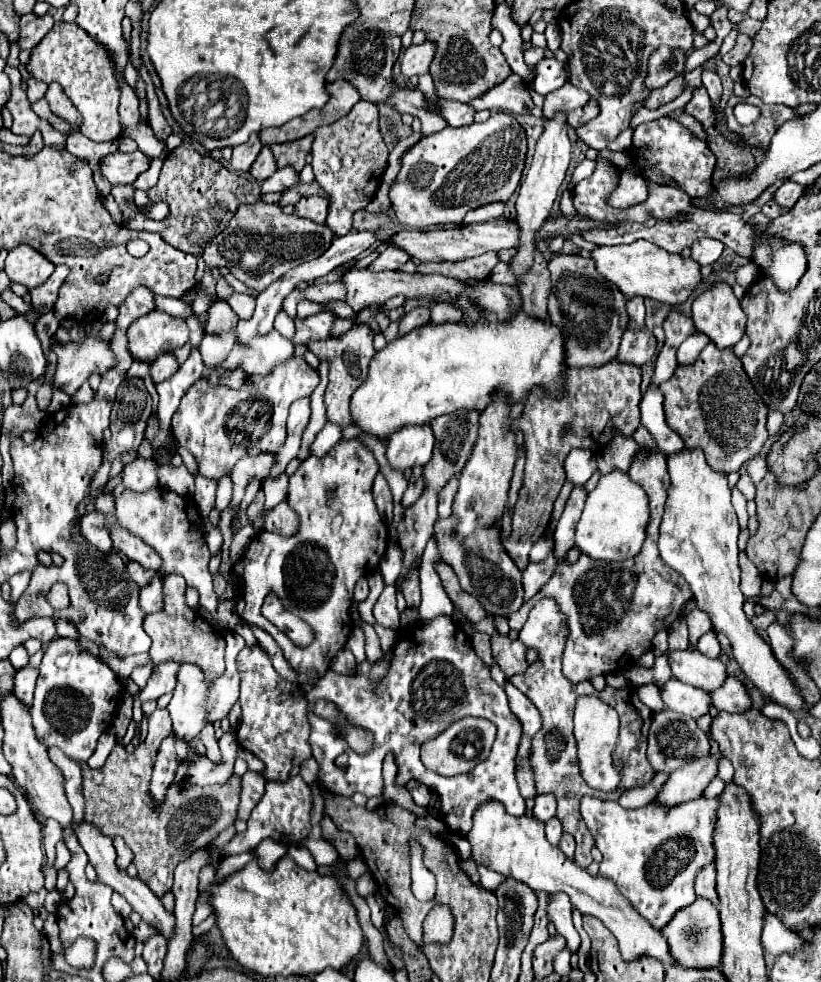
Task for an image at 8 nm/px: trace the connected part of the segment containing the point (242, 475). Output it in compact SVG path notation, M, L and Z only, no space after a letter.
M259 454L259 456L251 456L251 458L241 458L233 466L233 470L231 470L231 480L233 480L231 506L239 506L241 504L245 488L253 478L259 480L259 482L265 480L265 476L269 474L269 470L273 466L273 460L275 460L273 454Z

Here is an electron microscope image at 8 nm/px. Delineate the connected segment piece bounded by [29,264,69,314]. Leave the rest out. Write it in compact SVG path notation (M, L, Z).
M57 266L55 272L47 278L47 282L43 282L43 286L35 286L35 290L29 290L31 294L31 304L35 310L39 310L41 314L49 312L57 300L57 294L59 294L59 288L63 284L63 280L67 278L69 274L69 268L67 266Z

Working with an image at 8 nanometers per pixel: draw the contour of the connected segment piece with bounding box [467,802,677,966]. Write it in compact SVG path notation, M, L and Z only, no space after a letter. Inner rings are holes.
M485 802L475 818L473 830L469 832L467 840L473 846L473 860L477 864L487 866L503 876L509 876L517 882L531 886L531 890L539 892L545 890L549 894L563 892L569 896L573 910L581 914L589 914L605 922L611 934L619 942L621 958L625 962L639 960L639 958L655 958L663 964L675 966L677 962L671 958L667 940L659 930L655 930L633 906L631 902L619 894L615 884L603 876L591 876L585 868L579 868L571 858L567 858L559 848L551 846L545 838L545 824L537 818L529 816L509 816L499 802Z

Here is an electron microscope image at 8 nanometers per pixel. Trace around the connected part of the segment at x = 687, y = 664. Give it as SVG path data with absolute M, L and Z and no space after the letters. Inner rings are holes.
M683 650L673 652L669 656L669 664L673 670L673 676L681 682L687 682L695 688L701 688L705 692L717 690L727 680L727 668L721 660L713 660L703 656L697 650Z

